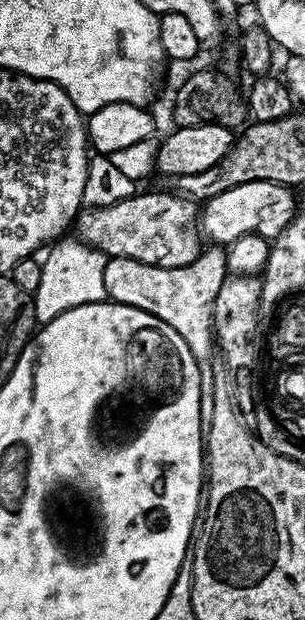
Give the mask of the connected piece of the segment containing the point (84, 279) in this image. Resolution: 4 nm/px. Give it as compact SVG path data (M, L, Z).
M77 238L66 239L59 239L45 253L47 256L42 260L40 286L32 293L34 319L42 326L64 314L64 310L72 310L76 306L85 304L100 304L107 299L104 266L108 257Z

